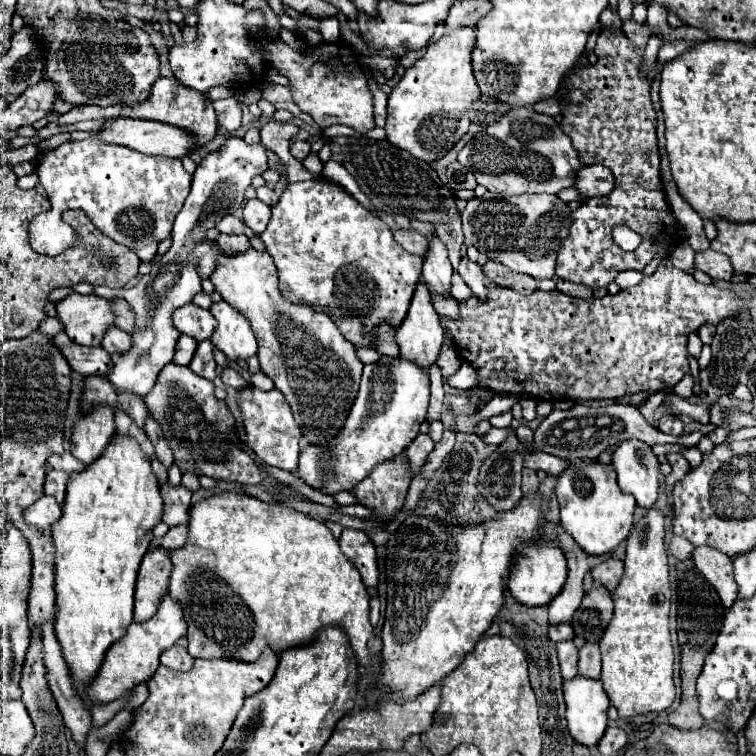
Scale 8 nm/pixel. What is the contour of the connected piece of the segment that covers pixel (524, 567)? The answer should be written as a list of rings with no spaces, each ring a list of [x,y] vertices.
[[[534,542],[534,544],[522,544],[516,554],[518,560],[514,560],[514,568],[510,572],[510,594],[524,606],[536,608],[536,606],[548,606],[554,596],[564,588],[568,568],[566,568],[566,556],[560,548],[556,548],[552,542]]]

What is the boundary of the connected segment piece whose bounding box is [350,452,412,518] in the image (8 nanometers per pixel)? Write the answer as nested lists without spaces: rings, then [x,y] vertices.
[[[402,452],[402,456],[394,456],[394,460],[378,464],[378,468],[374,468],[366,480],[356,484],[350,494],[358,500],[358,504],[372,510],[376,518],[390,518],[404,506],[412,480],[410,472],[412,468],[408,456]]]

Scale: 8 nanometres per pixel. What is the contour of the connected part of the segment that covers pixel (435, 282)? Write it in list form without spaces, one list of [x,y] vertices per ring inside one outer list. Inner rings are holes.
[[[436,236],[430,238],[430,248],[424,256],[424,268],[422,268],[422,280],[428,286],[430,294],[450,296],[452,272],[454,270],[450,266],[444,244]]]

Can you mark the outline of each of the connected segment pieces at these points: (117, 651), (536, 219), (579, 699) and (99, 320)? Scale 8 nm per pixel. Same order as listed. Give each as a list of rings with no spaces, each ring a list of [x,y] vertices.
[[[166,592],[160,598],[158,610],[150,620],[146,620],[142,624],[136,624],[136,622],[130,624],[126,636],[108,648],[102,668],[98,670],[98,676],[94,678],[94,682],[88,688],[90,700],[94,700],[98,704],[106,704],[106,702],[112,702],[112,700],[124,696],[128,690],[134,688],[134,684],[150,680],[152,674],[156,672],[156,668],[160,666],[160,652],[170,648],[172,644],[176,644],[186,634],[186,630],[188,630],[188,624],[184,620],[182,604],[178,604],[178,600],[174,600]]]
[[[520,194],[472,198],[462,210],[462,230],[466,242],[484,252],[490,260],[508,266],[514,272],[528,274],[536,280],[552,278],[556,254],[566,240],[572,224],[572,210],[556,194]]]
[[[576,676],[572,680],[566,680],[564,682],[564,700],[566,700],[568,730],[570,730],[572,738],[578,744],[584,744],[588,748],[598,746],[598,742],[604,736],[606,726],[608,726],[608,706],[610,706],[610,698],[606,698],[602,682],[590,680],[584,676]]]
[[[70,294],[56,304],[56,310],[64,324],[64,332],[86,346],[100,346],[116,320],[112,300],[96,294]]]

